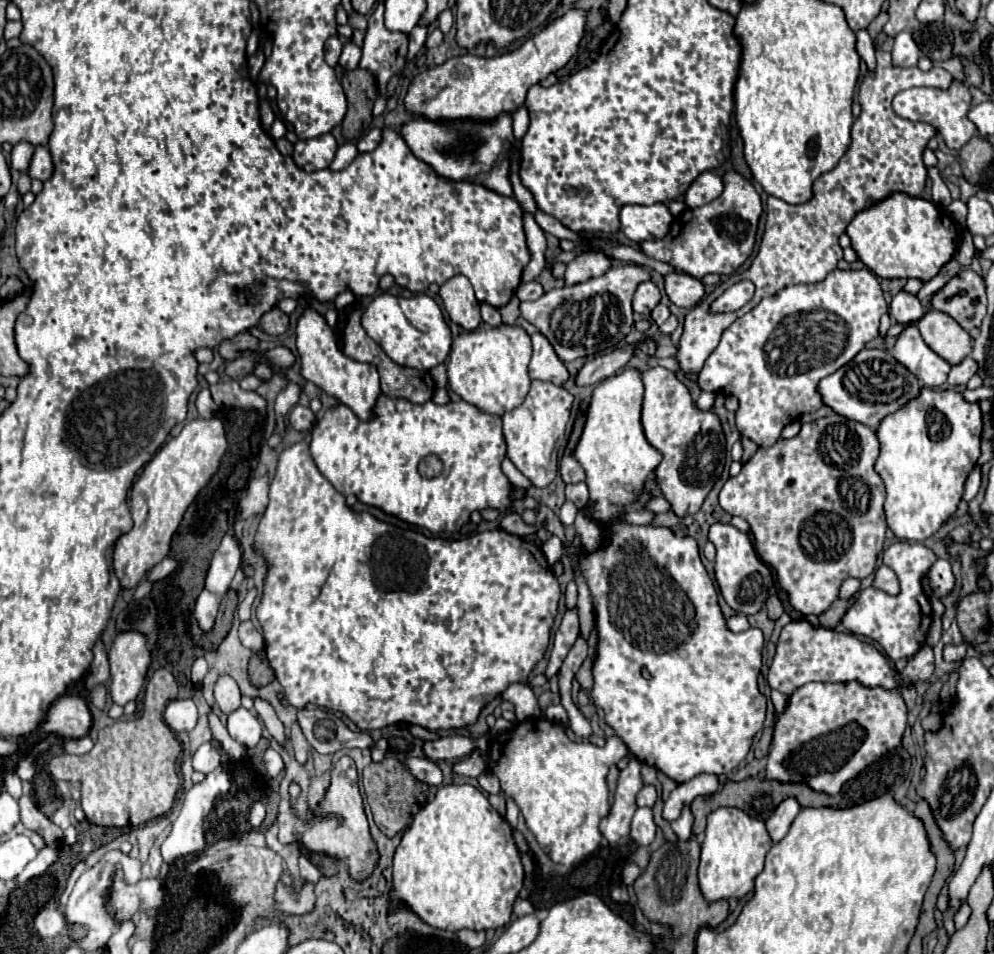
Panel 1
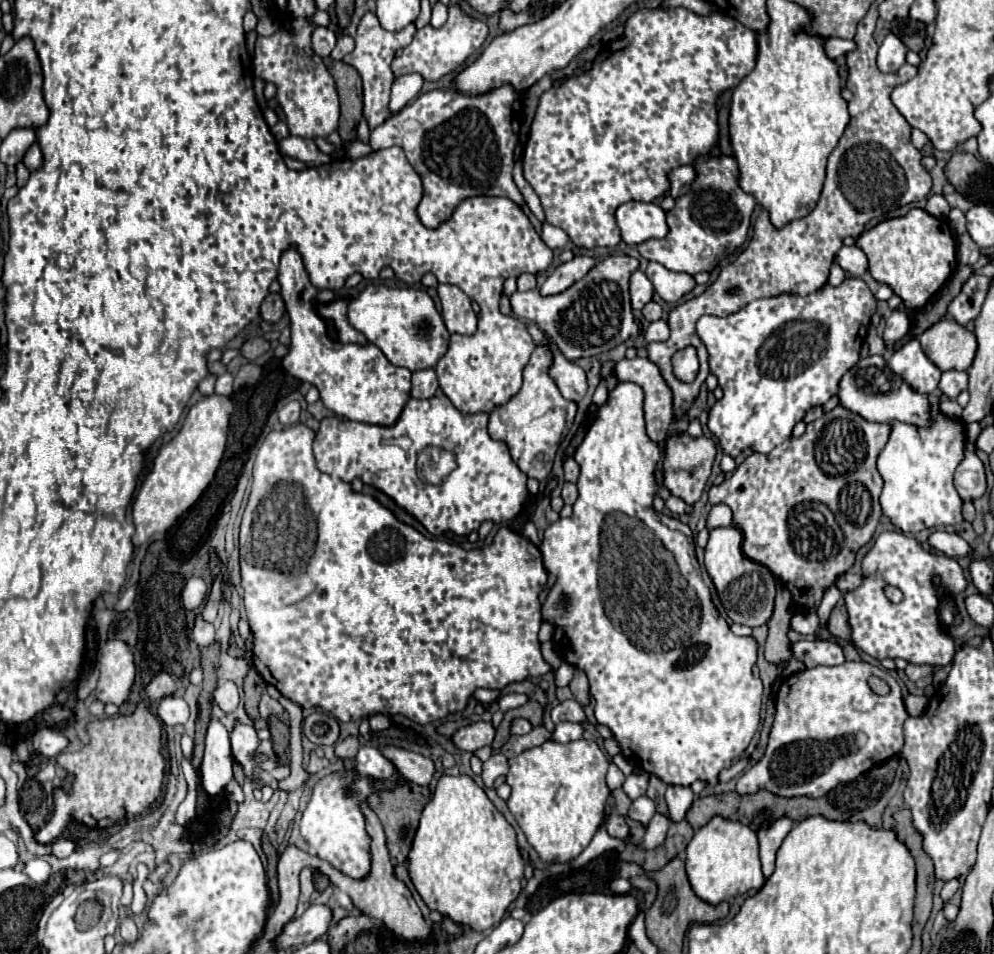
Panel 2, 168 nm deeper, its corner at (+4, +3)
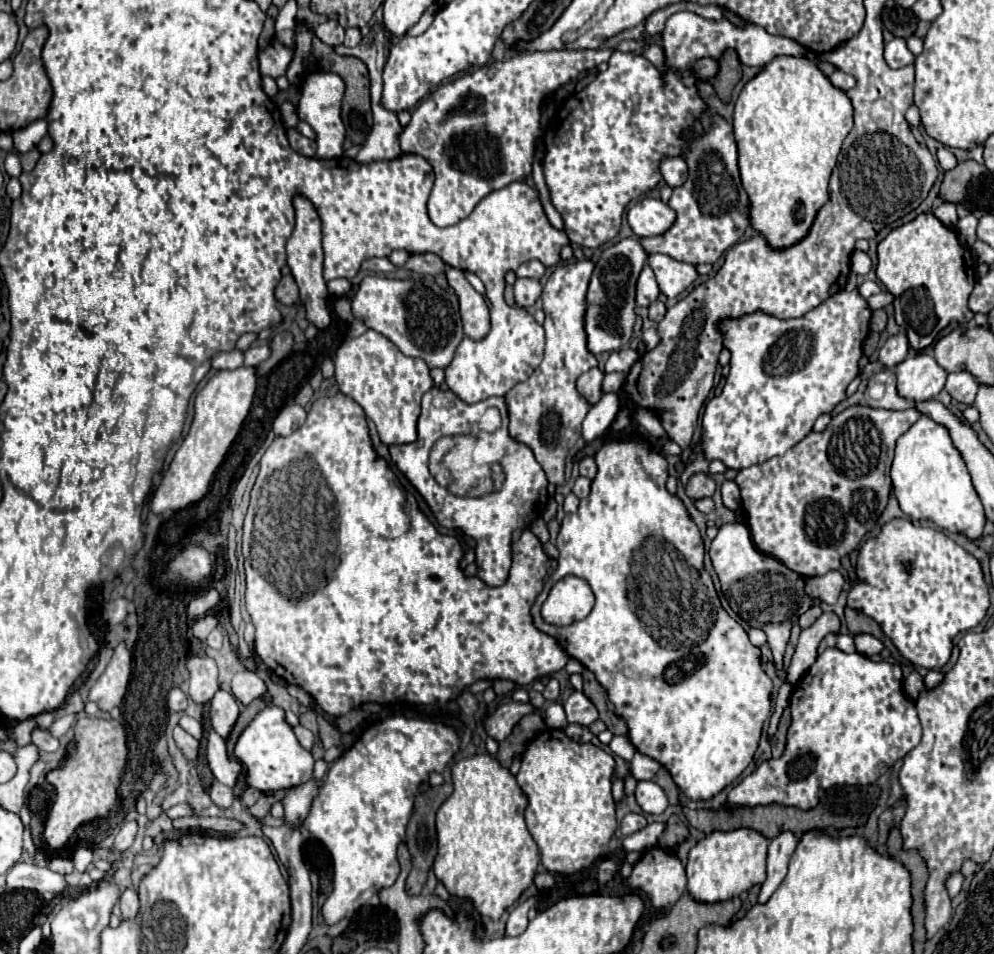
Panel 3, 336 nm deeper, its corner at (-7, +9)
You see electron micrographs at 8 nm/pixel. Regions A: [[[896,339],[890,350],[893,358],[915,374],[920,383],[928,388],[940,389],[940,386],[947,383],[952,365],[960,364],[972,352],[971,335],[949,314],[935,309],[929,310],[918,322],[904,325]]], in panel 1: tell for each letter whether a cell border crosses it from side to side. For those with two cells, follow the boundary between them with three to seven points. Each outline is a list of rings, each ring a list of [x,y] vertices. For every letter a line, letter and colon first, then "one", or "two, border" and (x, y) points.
A: two, border (916, 323), (915, 325), (922, 339), (951, 365)

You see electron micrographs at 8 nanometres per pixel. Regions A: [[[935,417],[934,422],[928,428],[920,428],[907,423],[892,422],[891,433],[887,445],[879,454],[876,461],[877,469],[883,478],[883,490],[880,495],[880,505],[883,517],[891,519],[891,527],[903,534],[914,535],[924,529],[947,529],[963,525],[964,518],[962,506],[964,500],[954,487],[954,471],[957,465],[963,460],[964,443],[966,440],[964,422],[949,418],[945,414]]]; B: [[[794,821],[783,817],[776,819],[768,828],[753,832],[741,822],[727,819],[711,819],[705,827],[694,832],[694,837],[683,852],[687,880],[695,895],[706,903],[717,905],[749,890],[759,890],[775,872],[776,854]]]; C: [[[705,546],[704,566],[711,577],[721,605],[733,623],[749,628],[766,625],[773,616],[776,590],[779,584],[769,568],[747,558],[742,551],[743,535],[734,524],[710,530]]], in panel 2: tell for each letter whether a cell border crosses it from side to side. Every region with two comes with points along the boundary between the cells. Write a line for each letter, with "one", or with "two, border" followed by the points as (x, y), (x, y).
A: one
B: two, border (757, 833), (758, 856), (762, 875), (766, 879)
C: one

